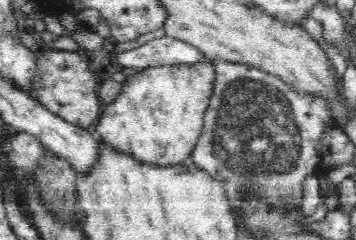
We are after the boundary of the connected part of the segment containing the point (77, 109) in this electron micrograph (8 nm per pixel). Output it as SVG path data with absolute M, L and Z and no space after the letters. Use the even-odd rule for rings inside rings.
M55 50L53 59L40 57L37 64L40 75L29 87L37 100L49 111L82 128L89 127L97 117L100 117L101 101L98 96L100 84L97 84L96 76L88 69L88 60L84 53L77 55Z

